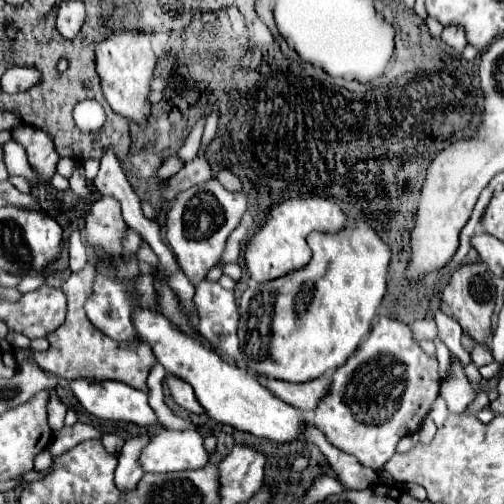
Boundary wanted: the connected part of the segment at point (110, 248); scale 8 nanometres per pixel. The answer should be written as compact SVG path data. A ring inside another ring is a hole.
M109 195L99 197L99 201L95 201L87 213L85 241L99 247L105 255L119 257L125 253L121 247L123 229L125 221L121 219L121 205L117 205L117 199Z

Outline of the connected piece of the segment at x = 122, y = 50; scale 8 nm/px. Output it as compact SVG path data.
M133 29L111 31L111 37L95 45L95 65L97 65L97 75L101 79L103 97L107 99L111 109L137 123L145 123L149 119L149 109L145 105L145 99L149 91L149 79L155 67L155 53L151 49L149 35Z

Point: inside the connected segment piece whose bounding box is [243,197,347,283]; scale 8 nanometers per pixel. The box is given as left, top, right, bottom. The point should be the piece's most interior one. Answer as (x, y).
(278, 246)

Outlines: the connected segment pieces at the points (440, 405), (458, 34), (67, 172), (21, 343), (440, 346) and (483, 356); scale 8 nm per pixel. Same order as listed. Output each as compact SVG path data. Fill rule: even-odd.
M440 395L435 399L430 412L432 418L437 418L437 428L442 427L449 412L444 399Z
M445 27L445 29L443 29L443 35L441 35L441 41L443 41L447 47L451 47L453 51L457 51L457 53L463 53L467 45L465 35L463 35L463 31L461 31L459 27Z
M61 159L59 165L57 165L57 171L59 171L63 177L67 177L67 179L71 179L71 175L73 175L77 169L79 169L79 165L77 165L75 159Z
M12 330L8 332L6 340L15 348L24 349L30 346L30 339L23 334Z
M438 336L434 340L434 344L436 346L435 355L439 361L439 376L441 382L443 382L450 365L450 351Z
M477 345L477 347L470 353L470 356L478 368L494 361L492 350L489 346Z

